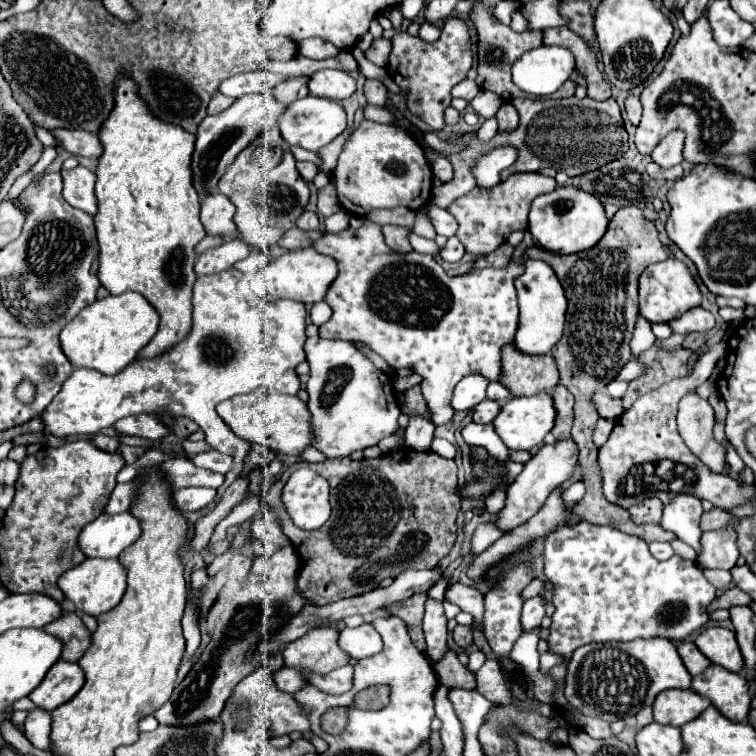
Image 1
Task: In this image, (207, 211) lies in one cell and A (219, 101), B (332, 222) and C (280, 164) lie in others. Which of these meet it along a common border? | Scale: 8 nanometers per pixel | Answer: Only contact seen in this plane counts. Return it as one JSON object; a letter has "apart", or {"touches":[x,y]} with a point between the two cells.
{"A":"apart","B":"apart","C":{"touches":[231,202]}}

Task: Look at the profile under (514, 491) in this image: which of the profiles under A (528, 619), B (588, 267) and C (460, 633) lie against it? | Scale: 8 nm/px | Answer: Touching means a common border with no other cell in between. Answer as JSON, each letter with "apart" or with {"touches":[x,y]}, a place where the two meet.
{"A":"apart","B":{"touches":[577,447]},"C":"apart"}

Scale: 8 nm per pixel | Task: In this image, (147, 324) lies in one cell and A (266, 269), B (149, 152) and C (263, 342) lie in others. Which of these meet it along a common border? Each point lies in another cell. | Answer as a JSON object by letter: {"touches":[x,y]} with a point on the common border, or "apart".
{"A":"apart","B":{"touches":[151,306]},"C":{"touches":[102,372]}}

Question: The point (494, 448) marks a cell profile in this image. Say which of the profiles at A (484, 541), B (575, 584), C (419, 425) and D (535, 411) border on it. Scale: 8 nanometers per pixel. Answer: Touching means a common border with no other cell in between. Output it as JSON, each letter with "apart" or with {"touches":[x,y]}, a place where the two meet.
{"A":"apart","B":"apart","C":"apart","D":{"touches":[499,437]}}

